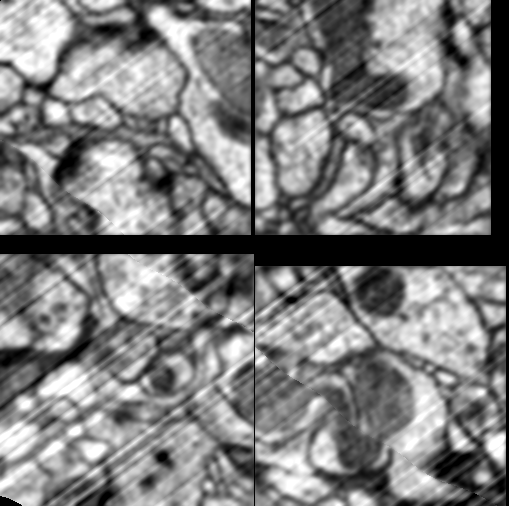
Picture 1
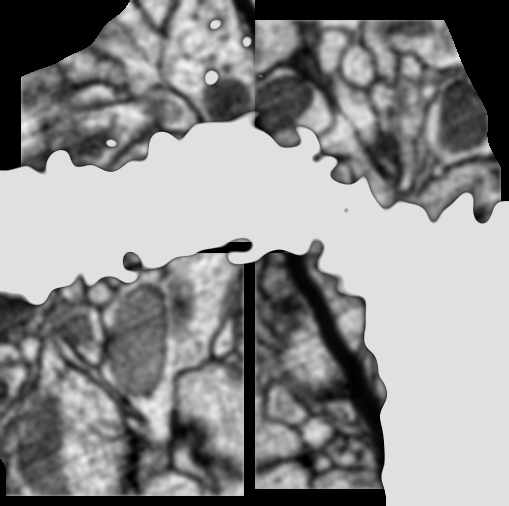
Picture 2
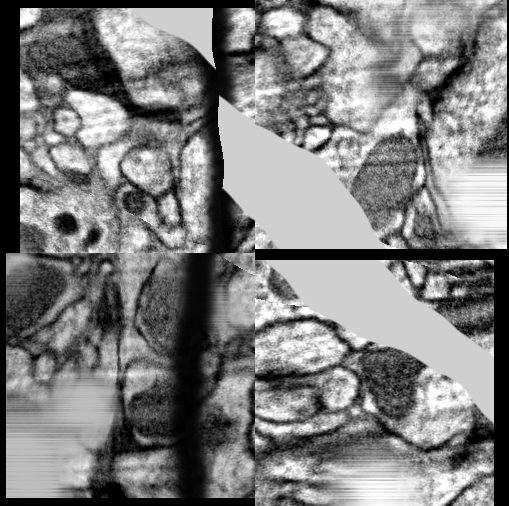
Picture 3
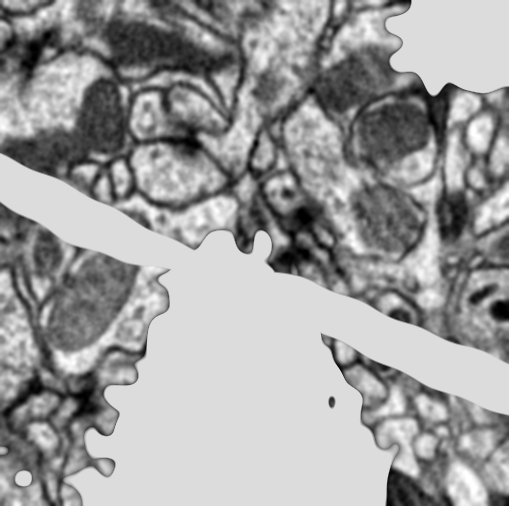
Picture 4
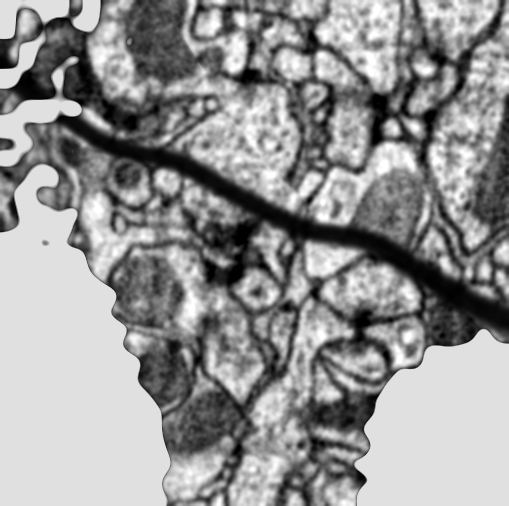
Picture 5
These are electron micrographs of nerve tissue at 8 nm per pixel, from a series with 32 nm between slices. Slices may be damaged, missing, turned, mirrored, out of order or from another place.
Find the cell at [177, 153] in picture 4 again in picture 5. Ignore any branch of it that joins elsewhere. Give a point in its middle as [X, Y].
[372, 288]

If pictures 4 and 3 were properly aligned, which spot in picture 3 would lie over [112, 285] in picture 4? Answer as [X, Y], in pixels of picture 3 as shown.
[368, 196]

